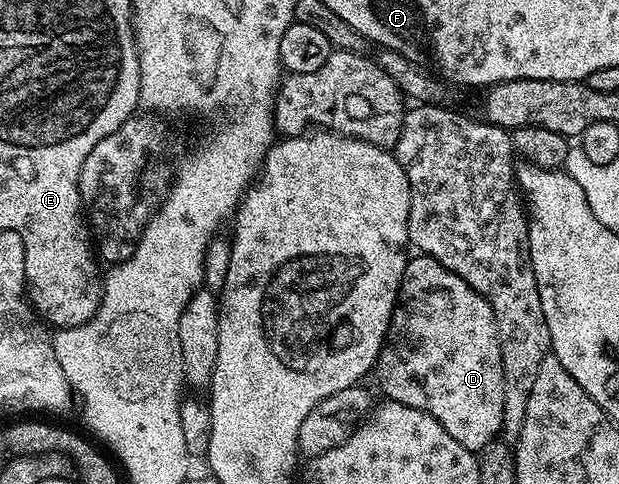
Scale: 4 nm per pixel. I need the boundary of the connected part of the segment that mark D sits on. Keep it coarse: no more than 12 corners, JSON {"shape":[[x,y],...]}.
{"shape":[[408,259],[379,352],[386,399],[473,454],[503,431],[493,310]]}

